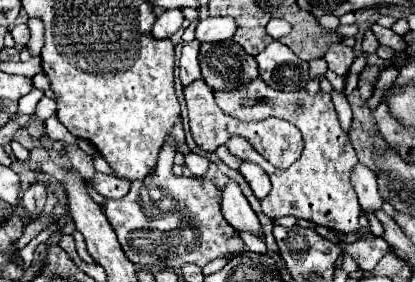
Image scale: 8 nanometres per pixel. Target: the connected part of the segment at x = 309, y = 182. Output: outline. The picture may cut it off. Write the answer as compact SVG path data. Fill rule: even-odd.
M253 78L249 84L243 84L241 88L235 88L233 92L213 92L213 96L215 96L217 106L233 118L263 120L263 118L275 116L275 118L289 120L303 134L305 150L303 150L301 158L289 170L273 168L243 138L231 138L225 144L233 156L237 156L245 162L253 162L269 174L273 188L271 188L269 196L261 200L261 208L263 208L265 216L269 216L271 220L281 218L281 216L305 218L313 224L319 224L319 226L325 226L325 228L331 228L331 230L343 232L343 234L361 230L359 216L363 214L363 210L357 202L357 194L353 192L353 184L351 184L351 172L357 164L357 156L349 142L349 136L339 126L337 112L333 108L329 94L325 94L325 92L309 94L305 88L297 90L297 92L279 92L279 90L269 88L261 78ZM241 98L259 98L261 104L243 106Z

